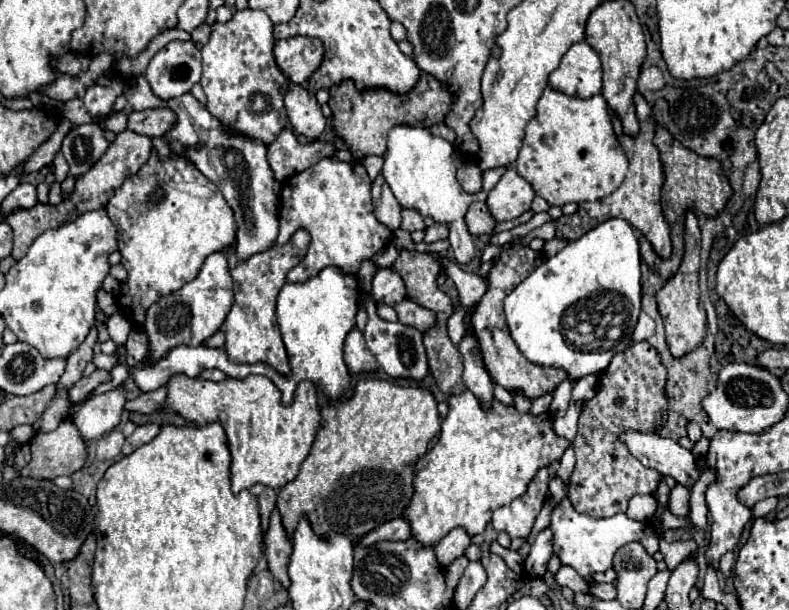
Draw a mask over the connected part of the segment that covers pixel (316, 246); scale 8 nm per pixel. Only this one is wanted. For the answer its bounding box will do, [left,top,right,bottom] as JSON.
[276,159,392,283]

